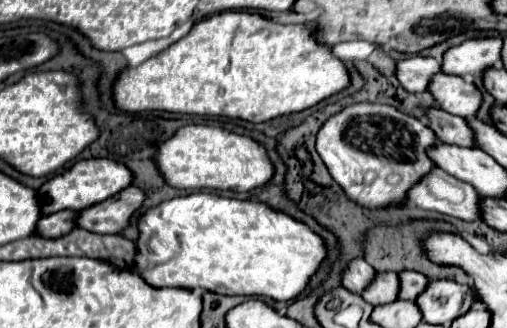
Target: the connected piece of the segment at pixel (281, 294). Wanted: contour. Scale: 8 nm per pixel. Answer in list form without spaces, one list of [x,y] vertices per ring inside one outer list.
[[[192,193],[148,209],[138,223],[138,255],[142,279],[152,287],[208,289],[220,295],[258,295],[274,301],[296,299],[328,257],[326,241],[304,221],[252,199],[230,199],[216,193]]]

